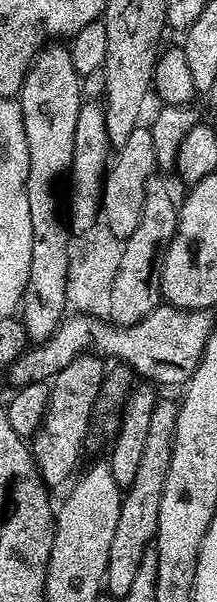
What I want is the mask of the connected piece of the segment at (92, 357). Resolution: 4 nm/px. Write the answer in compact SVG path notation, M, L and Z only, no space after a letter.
M93 353L78 355L65 368L59 369L59 373L53 376L49 383L49 408L45 410L41 430L32 436L31 450L33 460L37 463L37 472L41 474L41 482L50 488L59 486L69 474L72 476L78 470L77 462L81 459L81 446L85 443L85 434L89 431L89 422L93 419L93 410L96 409L97 403L99 404L101 399L101 386L105 384L107 374L105 363L104 358Z

